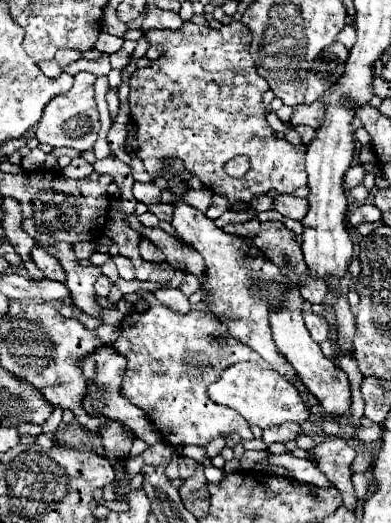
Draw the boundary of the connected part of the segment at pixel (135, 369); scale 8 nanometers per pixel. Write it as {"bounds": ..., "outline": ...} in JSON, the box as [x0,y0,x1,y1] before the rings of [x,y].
{"bounds":[111,290,261,448],"outline":[[[139,290],[137,294],[141,300],[145,300],[149,304],[149,308],[141,314],[125,316],[121,322],[121,336],[111,344],[115,348],[115,352],[119,352],[121,356],[127,358],[127,370],[125,370],[123,388],[121,388],[123,396],[131,404],[141,408],[147,414],[147,418],[155,424],[161,438],[175,448],[183,448],[183,446],[191,446],[191,444],[205,448],[217,436],[231,436],[231,434],[237,434],[241,440],[253,440],[253,432],[251,432],[247,420],[243,420],[243,416],[235,410],[211,402],[205,388],[207,388],[207,384],[217,380],[217,376],[221,376],[225,366],[231,366],[231,364],[243,362],[243,360],[261,362],[261,356],[257,352],[253,352],[249,346],[241,344],[237,338],[229,336],[225,332],[225,328],[221,328],[221,324],[217,324],[217,320],[213,320],[213,316],[209,316],[209,312],[193,310],[187,314],[177,314],[177,312],[161,306],[157,302],[157,298],[153,296],[153,292]]]}

